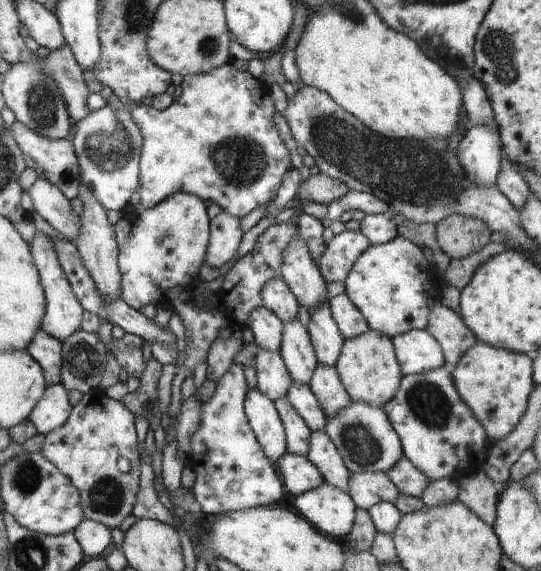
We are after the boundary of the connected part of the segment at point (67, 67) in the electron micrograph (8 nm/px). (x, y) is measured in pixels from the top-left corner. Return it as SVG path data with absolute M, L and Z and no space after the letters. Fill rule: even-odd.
M64 44L58 50L51 51L43 61L43 73L55 81L66 103L69 117L76 122L91 113L87 105L89 90L83 79L83 70L76 62L72 49Z

